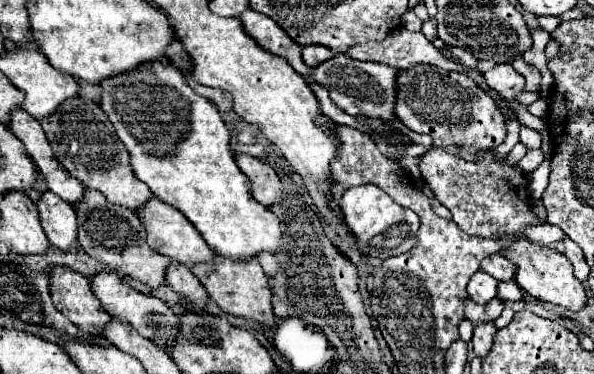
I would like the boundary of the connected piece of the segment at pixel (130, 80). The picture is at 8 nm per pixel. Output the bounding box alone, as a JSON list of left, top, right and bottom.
[100,61,280,261]

